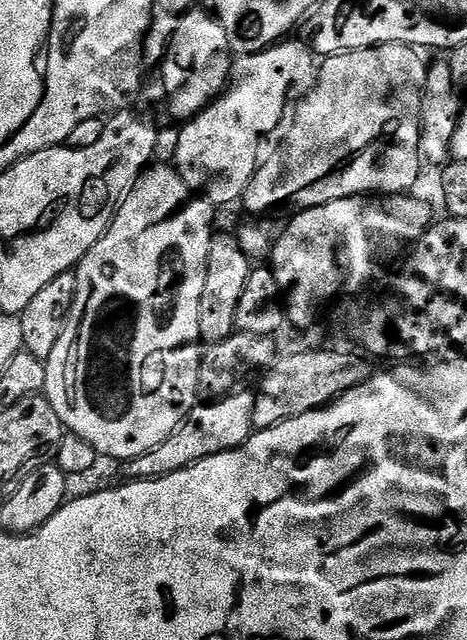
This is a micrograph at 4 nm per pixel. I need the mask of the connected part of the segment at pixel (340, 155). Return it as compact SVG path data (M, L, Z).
M374 46L368 50L333 54L322 59L318 67L315 83L306 94L298 99L299 107L295 110L295 119L291 122L291 131L283 142L283 147L272 158L264 157L261 165L251 177L251 183L243 193L241 206L251 214L275 214L278 210L298 212L317 208L321 204L329 204L342 198L357 198L360 196L403 196L415 186L419 178L419 116L423 109L423 81L427 79L427 66L418 58L416 51L410 46Z

